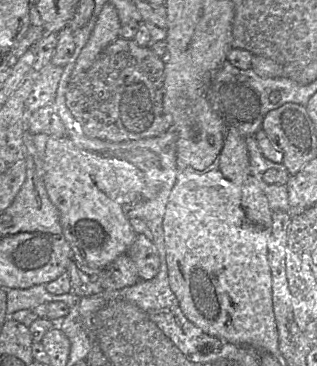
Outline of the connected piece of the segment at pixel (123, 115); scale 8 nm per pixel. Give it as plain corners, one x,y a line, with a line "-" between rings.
116,39
80,80
69,83
65,102
87,137
123,143
156,137
171,128
171,119
163,111
163,94
163,61
148,47

